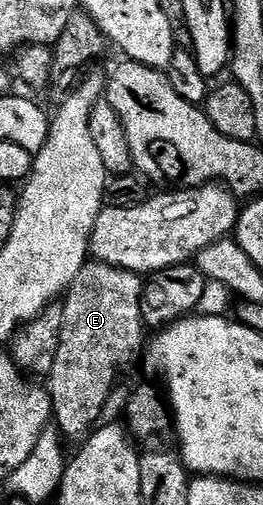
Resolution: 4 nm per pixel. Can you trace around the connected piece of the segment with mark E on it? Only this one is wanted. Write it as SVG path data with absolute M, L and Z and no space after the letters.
M87 262L65 291L66 305L60 309L62 333L58 339L52 370L48 374L52 420L63 437L85 437L99 423L103 415L102 408L115 391L114 379L117 378L118 371L133 358L138 347L143 347L144 323L140 308L143 285L143 281L135 273L125 272L123 268L114 268L111 264L101 262Z

